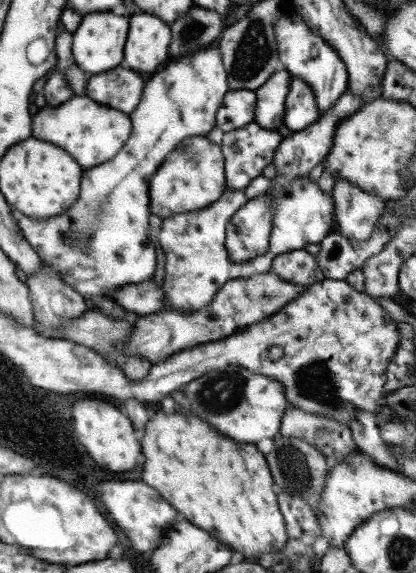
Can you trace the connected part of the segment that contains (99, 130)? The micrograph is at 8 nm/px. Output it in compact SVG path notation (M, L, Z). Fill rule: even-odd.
M73 95L71 99L67 99L65 103L57 105L57 107L51 107L45 103L42 108L38 108L31 120L31 138L35 137L39 141L43 139L47 143L61 147L83 169L109 161L129 138L130 129L128 115L123 115L109 107L103 107L103 105L87 99L85 95L81 95L81 97Z

